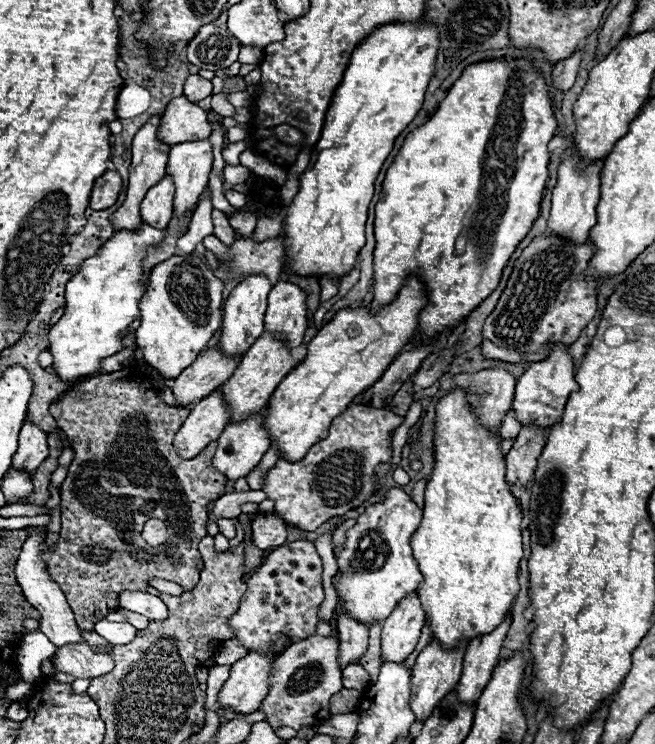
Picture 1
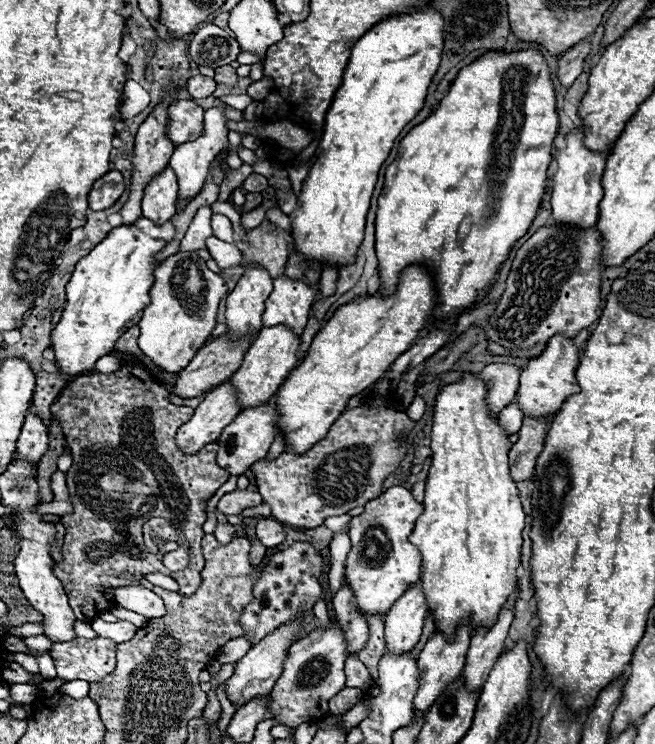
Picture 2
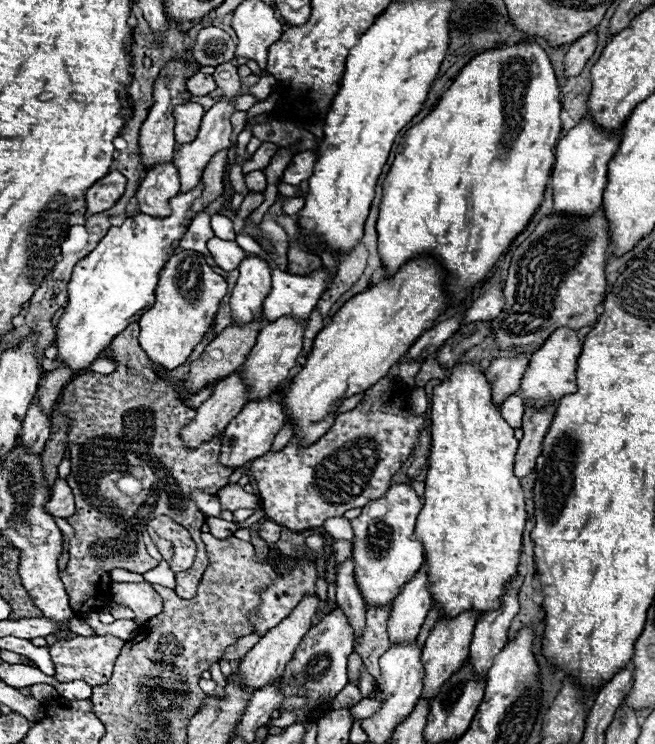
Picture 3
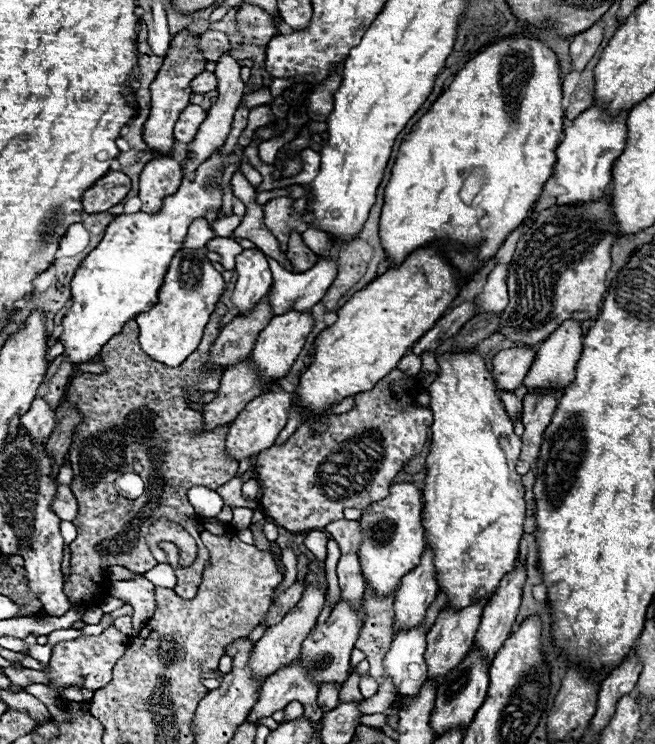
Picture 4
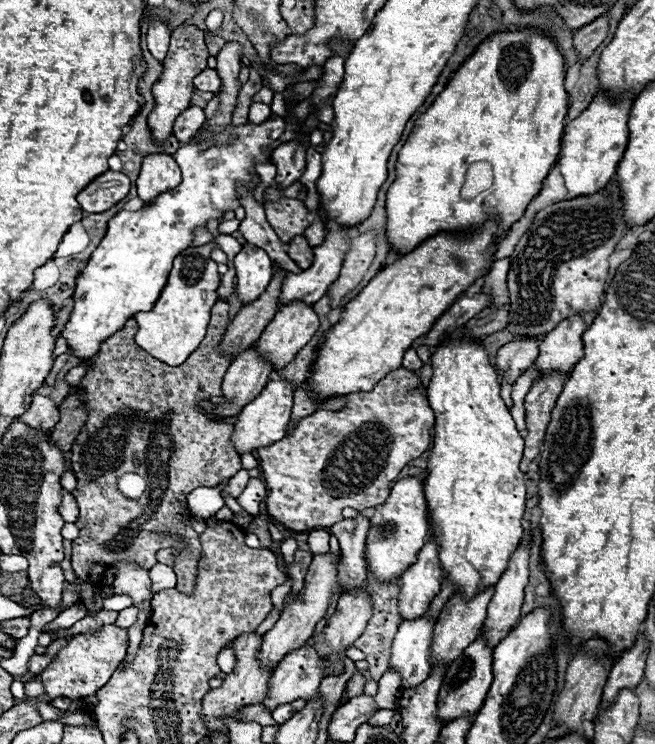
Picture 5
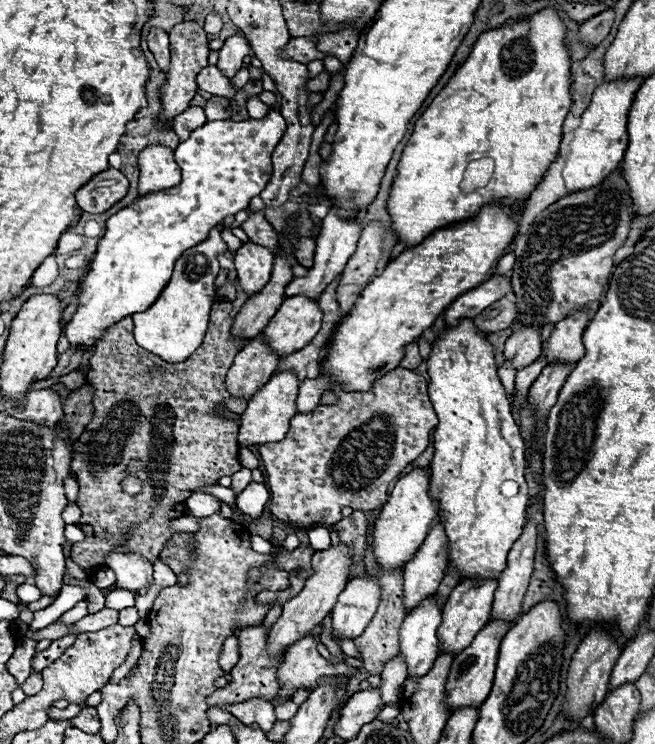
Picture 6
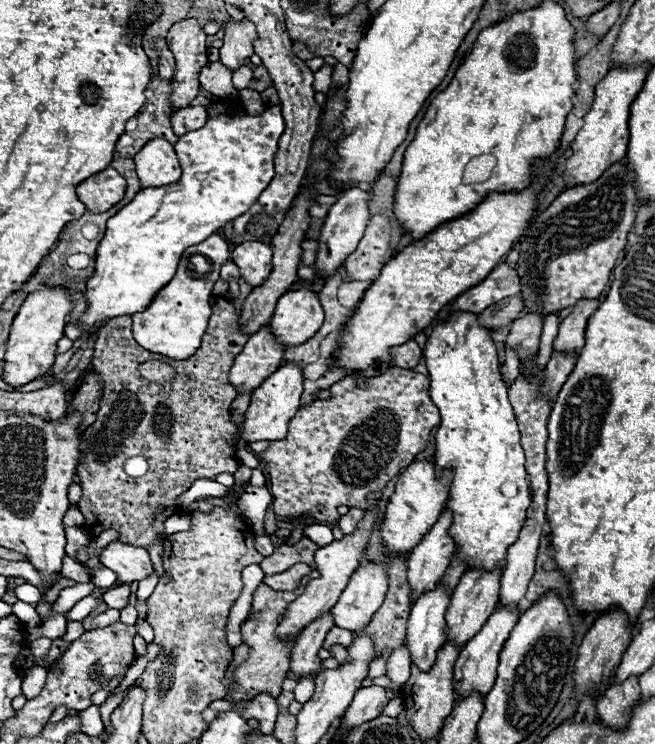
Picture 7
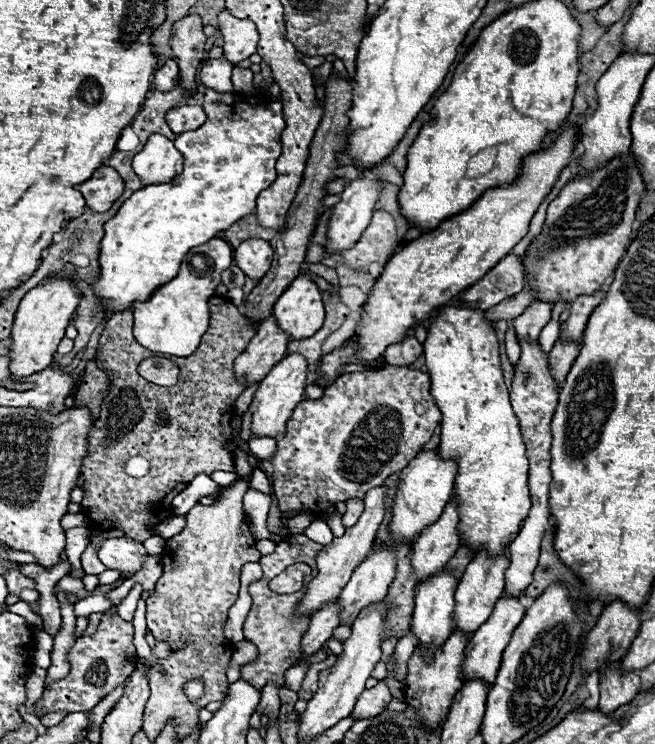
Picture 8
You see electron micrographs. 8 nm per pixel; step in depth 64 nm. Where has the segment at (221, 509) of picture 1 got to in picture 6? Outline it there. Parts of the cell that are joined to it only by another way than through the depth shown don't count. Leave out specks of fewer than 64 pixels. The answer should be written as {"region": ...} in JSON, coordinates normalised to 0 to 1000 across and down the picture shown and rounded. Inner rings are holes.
{"region":[[[369,629],[369,632],[363,632],[357,640],[354,640],[354,659],[363,664],[363,661],[369,661],[379,651],[382,651],[382,632],[379,629]]]}

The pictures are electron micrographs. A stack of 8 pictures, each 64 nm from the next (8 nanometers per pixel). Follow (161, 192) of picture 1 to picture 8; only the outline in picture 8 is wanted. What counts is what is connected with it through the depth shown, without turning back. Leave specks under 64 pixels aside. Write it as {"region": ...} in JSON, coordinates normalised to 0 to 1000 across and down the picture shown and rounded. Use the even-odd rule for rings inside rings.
{"region":[[[232,180],[217,199],[202,212],[205,231],[223,247],[241,247],[244,242],[260,242],[278,226],[278,207],[266,199],[263,188],[247,180]]]}

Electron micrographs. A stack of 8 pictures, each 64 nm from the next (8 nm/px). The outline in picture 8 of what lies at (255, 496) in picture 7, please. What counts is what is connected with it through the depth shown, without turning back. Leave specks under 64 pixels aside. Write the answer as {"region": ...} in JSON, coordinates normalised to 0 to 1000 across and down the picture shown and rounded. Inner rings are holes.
{"region":[[[379,659],[373,664],[373,688],[379,688],[382,699],[382,712],[391,726],[403,726],[412,720],[406,710],[406,691],[412,683],[412,667],[394,661],[394,659]]]}

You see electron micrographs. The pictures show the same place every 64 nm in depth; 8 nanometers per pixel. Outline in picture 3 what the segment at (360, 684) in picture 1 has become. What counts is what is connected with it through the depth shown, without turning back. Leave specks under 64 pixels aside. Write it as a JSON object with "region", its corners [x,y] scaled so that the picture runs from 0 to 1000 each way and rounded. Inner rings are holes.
{"region":[[[540,876],[540,879],[534,882],[534,887],[531,887],[531,911],[534,911],[534,917],[547,917],[547,911],[550,911],[550,898],[553,898],[553,884]]]}

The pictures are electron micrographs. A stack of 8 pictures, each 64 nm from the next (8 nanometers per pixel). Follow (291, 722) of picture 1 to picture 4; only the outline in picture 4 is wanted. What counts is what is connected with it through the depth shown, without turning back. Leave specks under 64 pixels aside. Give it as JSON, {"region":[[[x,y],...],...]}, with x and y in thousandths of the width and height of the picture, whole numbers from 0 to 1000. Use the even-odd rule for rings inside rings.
{"region":[[[519,806],[510,820],[504,823],[504,831],[495,839],[482,839],[482,844],[473,849],[473,855],[461,866],[461,884],[464,892],[473,898],[473,909],[489,922],[492,917],[513,917],[522,919],[531,911],[534,898],[534,876],[540,871],[544,855],[550,852],[556,841],[559,820],[556,817],[537,817],[528,806]],[[476,858],[476,863],[473,863]]]}

